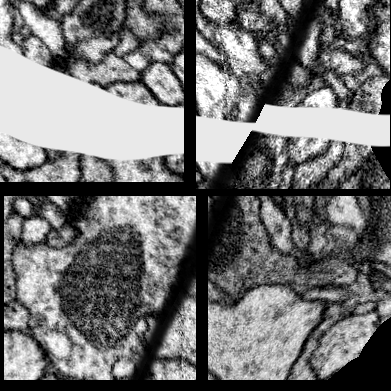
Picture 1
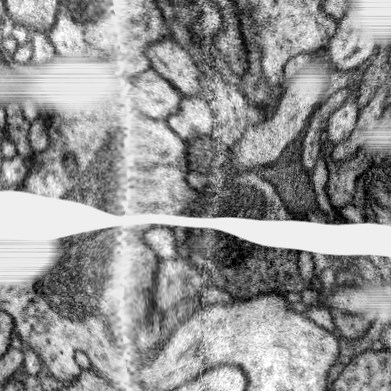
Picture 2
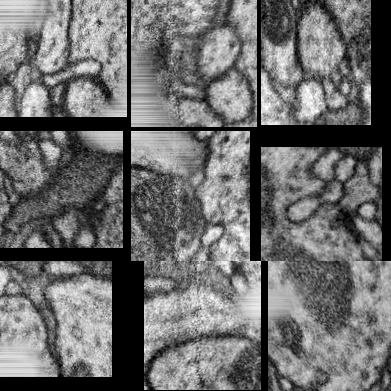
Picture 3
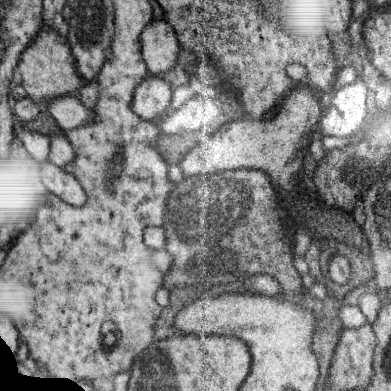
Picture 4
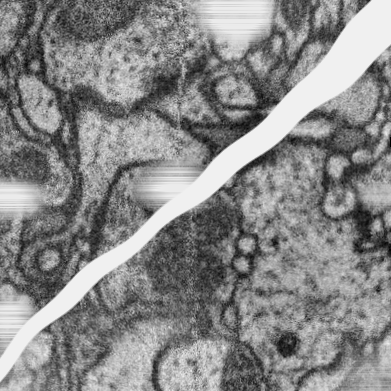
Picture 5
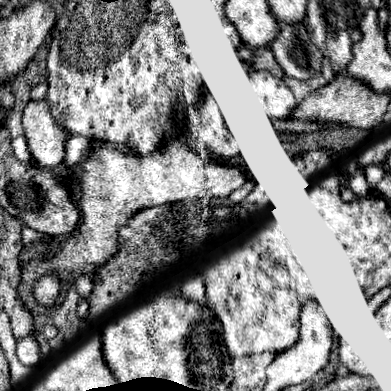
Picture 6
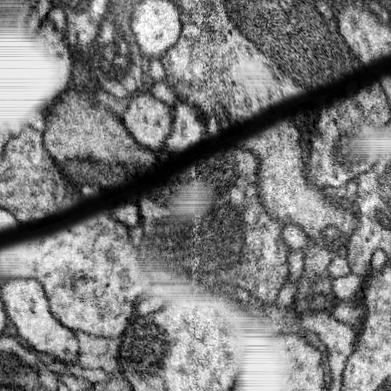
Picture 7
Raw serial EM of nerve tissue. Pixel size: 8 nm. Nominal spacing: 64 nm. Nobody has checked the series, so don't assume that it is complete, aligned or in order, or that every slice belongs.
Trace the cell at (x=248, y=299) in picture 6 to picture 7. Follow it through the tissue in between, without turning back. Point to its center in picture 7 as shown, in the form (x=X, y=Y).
(x=71, y=247)

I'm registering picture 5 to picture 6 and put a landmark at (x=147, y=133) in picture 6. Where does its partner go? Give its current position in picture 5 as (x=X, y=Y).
(x=131, y=97)

